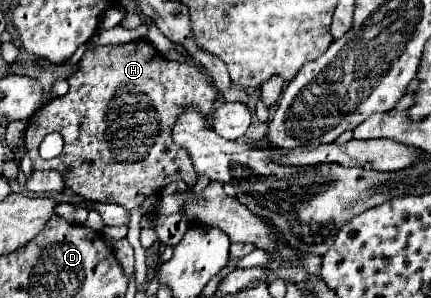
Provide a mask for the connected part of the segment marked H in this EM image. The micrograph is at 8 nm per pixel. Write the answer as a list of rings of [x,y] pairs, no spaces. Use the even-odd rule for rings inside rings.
[[[129,41],[129,43],[107,45],[107,47],[97,47],[97,49],[85,51],[85,55],[83,55],[83,57],[79,59],[79,63],[77,63],[77,71],[75,71],[73,75],[69,75],[67,81],[69,81],[69,93],[63,95],[63,97],[53,97],[53,99],[49,99],[49,101],[43,103],[43,107],[37,109],[35,115],[29,119],[29,125],[27,125],[27,131],[25,131],[25,141],[27,141],[29,157],[31,157],[31,161],[33,161],[33,169],[41,169],[41,171],[45,171],[45,169],[63,171],[63,169],[69,167],[69,169],[71,169],[71,175],[67,177],[67,185],[69,185],[69,189],[73,189],[77,195],[81,195],[81,197],[85,197],[85,199],[91,199],[91,201],[119,203],[119,205],[127,207],[129,211],[131,211],[133,207],[139,207],[139,209],[143,209],[143,213],[153,213],[153,211],[155,211],[157,199],[153,197],[153,193],[155,193],[157,189],[169,185],[171,181],[187,181],[187,185],[195,185],[197,173],[195,173],[195,169],[193,169],[191,157],[189,157],[181,147],[177,147],[177,145],[173,143],[173,139],[171,139],[171,127],[173,127],[173,123],[175,123],[179,111],[181,111],[183,107],[191,105],[191,103],[199,105],[199,107],[201,107],[201,113],[203,113],[205,117],[213,113],[213,101],[217,99],[219,93],[217,93],[215,87],[211,87],[211,85],[207,83],[207,77],[203,75],[203,71],[201,71],[197,65],[193,65],[193,63],[169,61],[169,59],[165,59],[165,57],[163,57],[151,43],[147,43],[147,41]],[[53,131],[57,131],[57,133],[63,135],[65,147],[63,147],[63,153],[61,153],[59,157],[45,161],[45,159],[39,157],[39,151],[37,151],[37,149],[39,149],[39,143],[43,141],[43,137],[45,137],[47,133],[53,133]]]

